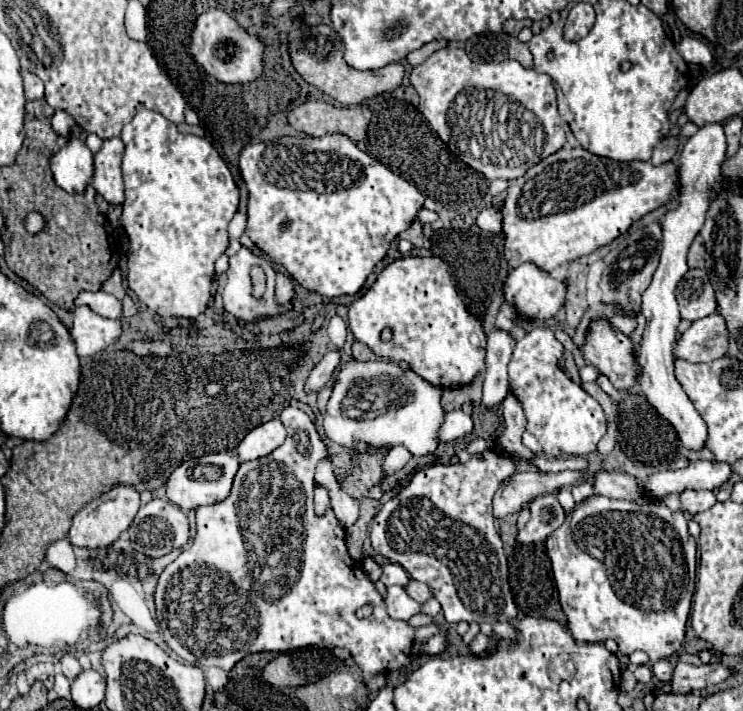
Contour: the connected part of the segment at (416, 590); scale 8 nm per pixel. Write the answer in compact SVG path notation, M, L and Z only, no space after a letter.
M410 581L410 585L406 587L406 591L408 591L408 595L410 595L410 597L414 597L418 603L424 603L426 599L430 599L430 597L432 597L430 587L428 587L428 585L424 585L424 583L418 583L418 581Z

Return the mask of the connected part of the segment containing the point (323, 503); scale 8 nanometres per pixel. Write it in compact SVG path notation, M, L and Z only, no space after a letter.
M316 485L316 511L318 513L324 513L326 509L330 507L330 497L328 497L328 491L320 485Z

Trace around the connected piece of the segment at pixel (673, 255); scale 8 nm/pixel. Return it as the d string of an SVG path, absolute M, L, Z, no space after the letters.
M710 123L698 129L696 135L692 135L678 159L680 175L678 175L678 195L676 201L678 205L670 209L664 215L662 221L662 253L660 253L660 265L652 277L650 287L642 295L642 313L648 319L648 325L644 329L644 337L640 343L640 387L646 399L654 405L654 409L674 425L682 445L690 451L698 451L706 447L708 439L708 429L700 413L694 409L692 401L688 395L682 391L680 383L674 377L674 343L678 335L678 323L680 323L680 313L678 313L678 301L676 301L676 285L688 271L688 249L694 241L694 237L700 233L704 225L706 211L712 201L712 187L720 181L720 167L726 159L726 135L720 123Z

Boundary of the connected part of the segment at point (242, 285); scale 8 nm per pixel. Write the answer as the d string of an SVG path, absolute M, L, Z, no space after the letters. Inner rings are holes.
M242 247L234 257L230 257L230 269L228 269L228 283L226 287L222 289L222 297L224 297L224 309L234 315L236 319L240 321L258 321L262 317L268 317L268 315L276 315L280 311L284 311L286 307L278 305L274 301L274 279L276 279L276 271L272 269L272 263L266 259L266 257L260 257L260 255L254 255L250 249ZM252 265L260 265L266 273L266 291L262 295L262 299L254 299L250 297L252 295L252 285L250 285L250 267Z

